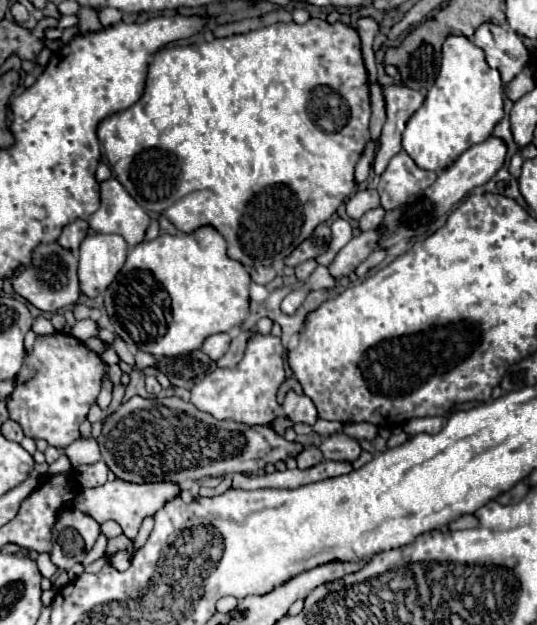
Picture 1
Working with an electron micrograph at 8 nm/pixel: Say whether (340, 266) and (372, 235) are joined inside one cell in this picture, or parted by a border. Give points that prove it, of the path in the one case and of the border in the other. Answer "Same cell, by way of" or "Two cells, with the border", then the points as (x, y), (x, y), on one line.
Same cell, by way of (351, 248)

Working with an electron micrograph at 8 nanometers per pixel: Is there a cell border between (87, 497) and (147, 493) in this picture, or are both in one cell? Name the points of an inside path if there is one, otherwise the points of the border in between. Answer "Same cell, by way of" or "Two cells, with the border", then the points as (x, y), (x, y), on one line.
Same cell, by way of (118, 505)

